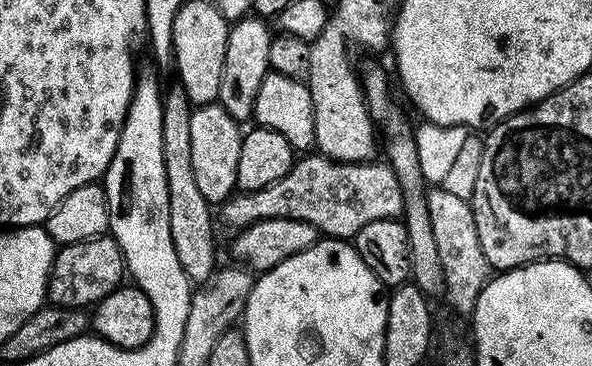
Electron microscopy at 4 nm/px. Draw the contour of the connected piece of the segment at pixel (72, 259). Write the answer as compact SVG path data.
M112 235L95 236L82 242L63 245L53 255L52 272L48 276L47 299L58 306L91 309L115 288L121 287L126 271L122 250Z

